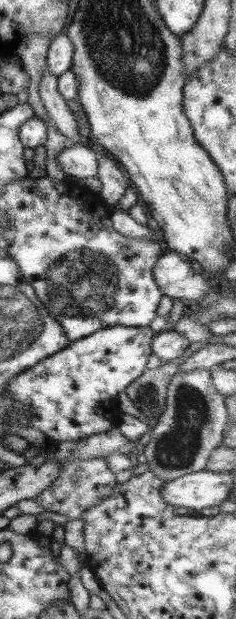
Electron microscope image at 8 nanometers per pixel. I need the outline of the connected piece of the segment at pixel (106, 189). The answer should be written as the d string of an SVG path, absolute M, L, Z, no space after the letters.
M97 154L96 163L97 172L95 177L101 183L101 189L97 195L103 203L113 209L119 202L119 198L123 196L125 188L128 187L129 180L123 176L123 172L118 168L119 164L114 159Z

